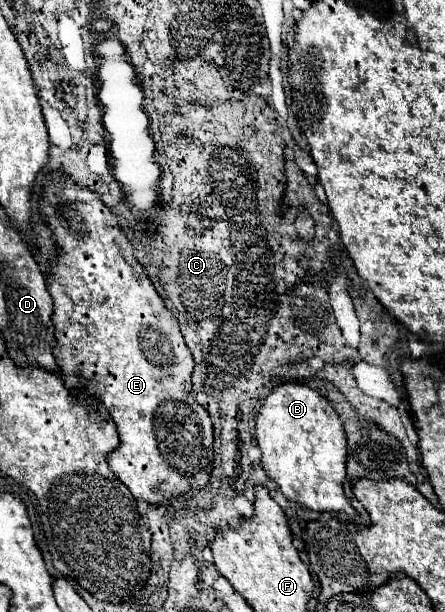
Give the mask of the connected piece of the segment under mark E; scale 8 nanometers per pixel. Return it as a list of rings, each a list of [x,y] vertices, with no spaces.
[[[49,175],[47,177],[47,183],[45,183],[45,189],[43,189],[45,197],[41,201],[41,207],[39,211],[43,213],[45,221],[49,223],[49,227],[53,229],[55,237],[57,237],[57,247],[61,251],[61,259],[57,261],[57,265],[49,271],[49,277],[47,277],[47,285],[49,285],[49,293],[53,297],[53,305],[55,305],[55,313],[53,313],[53,321],[55,321],[55,339],[57,339],[57,345],[55,345],[55,357],[59,361],[59,367],[61,367],[61,373],[63,373],[63,381],[67,385],[67,389],[79,397],[79,395],[85,395],[85,397],[95,397],[105,409],[107,413],[111,415],[111,419],[115,421],[117,425],[117,433],[119,433],[119,439],[121,439],[121,445],[119,449],[115,449],[109,457],[109,467],[111,471],[119,477],[119,481],[131,491],[131,495],[135,499],[141,499],[145,501],[147,505],[151,507],[161,507],[165,503],[171,503],[179,497],[185,497],[187,493],[191,491],[199,491],[199,489],[205,489],[205,483],[211,481],[211,471],[213,471],[213,423],[211,423],[211,417],[207,413],[207,409],[203,405],[197,403],[195,395],[193,395],[193,383],[191,383],[191,373],[193,373],[193,355],[191,351],[187,349],[185,341],[183,341],[183,335],[179,331],[179,321],[167,311],[167,307],[163,305],[161,297],[157,295],[157,291],[153,289],[145,269],[137,263],[135,255],[133,255],[133,249],[125,237],[125,233],[121,231],[119,223],[117,223],[117,217],[109,211],[109,207],[91,191],[83,189],[83,187],[77,187],[73,181],[65,181],[63,177],[57,177],[57,175]]]

